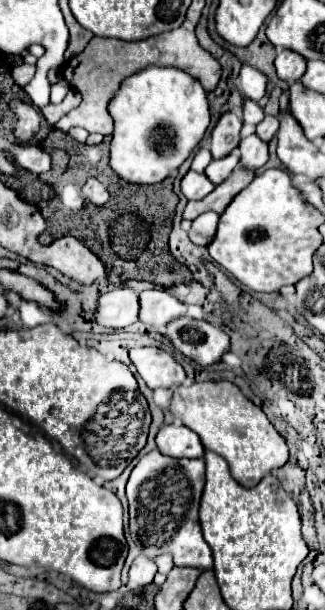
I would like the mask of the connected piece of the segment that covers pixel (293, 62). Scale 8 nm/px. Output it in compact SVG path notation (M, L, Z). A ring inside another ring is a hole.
M280 50L276 56L276 72L278 78L286 82L296 82L306 70L306 60L290 50Z

